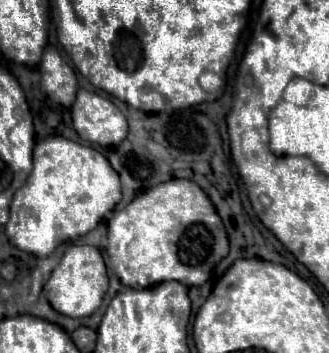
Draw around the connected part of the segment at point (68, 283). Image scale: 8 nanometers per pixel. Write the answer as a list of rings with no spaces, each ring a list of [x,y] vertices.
[[[70,246],[62,262],[54,268],[50,280],[46,282],[44,296],[48,298],[48,302],[56,312],[70,318],[84,318],[98,310],[106,290],[108,290],[108,274],[100,250],[94,246]]]

